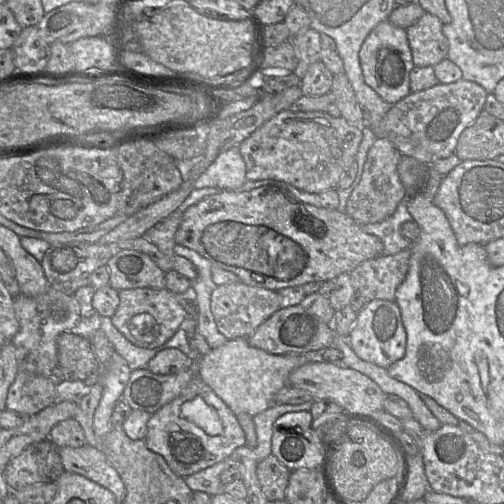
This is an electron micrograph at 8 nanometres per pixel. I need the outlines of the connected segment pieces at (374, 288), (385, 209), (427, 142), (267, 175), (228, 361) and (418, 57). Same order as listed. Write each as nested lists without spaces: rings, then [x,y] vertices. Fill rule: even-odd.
[[[404,249],[394,255],[380,255],[362,262],[350,272],[351,282],[355,292],[365,297],[368,301],[395,301],[396,290],[407,275],[410,256],[410,249]]]
[[[378,137],[368,152],[362,179],[351,193],[346,213],[359,224],[381,222],[393,215],[399,204],[407,199],[407,191],[398,173],[402,153],[387,137]]]
[[[462,78],[454,83],[438,83],[428,89],[411,92],[393,104],[381,120],[381,134],[401,135],[420,145],[437,159],[455,154],[461,133],[484,110],[488,92],[479,84]]]
[[[283,111],[253,132],[239,145],[247,166],[247,182],[239,190],[254,189],[264,185],[275,185],[283,188],[292,185],[310,193],[322,193],[332,189],[339,190],[338,183],[355,162],[362,140],[363,130],[350,125],[342,116],[334,117],[325,111]]]
[[[248,338],[229,340],[224,345],[212,349],[208,355],[199,358],[198,376],[229,406],[237,416],[241,413],[254,417],[273,405],[273,398],[279,390],[288,385],[290,373],[298,366],[307,363],[300,354],[271,354],[252,347]]]
[[[425,12],[414,25],[406,29],[412,59],[416,67],[434,66],[448,56],[449,42],[443,33],[443,25],[437,16]]]

